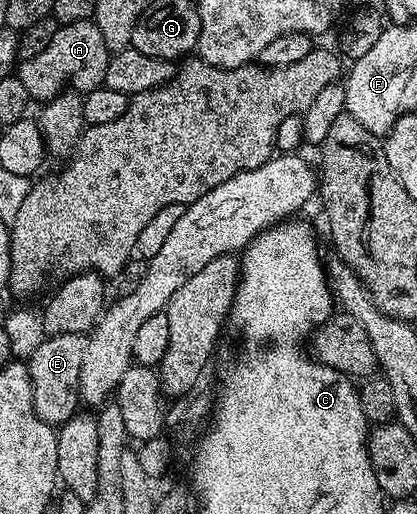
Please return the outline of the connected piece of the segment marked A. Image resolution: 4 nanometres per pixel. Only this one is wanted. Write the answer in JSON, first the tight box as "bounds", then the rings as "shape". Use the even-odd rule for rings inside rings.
{"bounds":[17,19,112,101],"shape":[[[94,19],[60,24],[57,34],[53,34],[49,46],[45,46],[41,54],[19,61],[17,75],[21,86],[25,86],[32,101],[51,100],[54,96],[60,96],[68,86],[76,93],[86,94],[92,92],[94,88],[103,87],[105,70],[109,70],[112,55],[105,46],[105,38],[101,38],[101,30],[97,30]]]}

